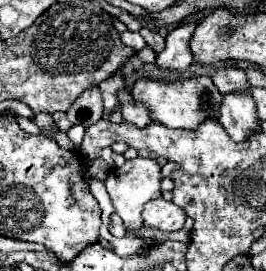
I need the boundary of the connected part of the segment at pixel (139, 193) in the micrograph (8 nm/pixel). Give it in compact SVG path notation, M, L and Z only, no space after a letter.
M136 157L132 161L126 161L122 167L118 169L112 169L108 173L108 179L104 181L106 185L106 191L114 203L114 211L120 215L120 219L124 221L124 227L126 229L140 229L142 227L142 207L144 203L152 201L152 199L158 199L162 193L160 193L160 165L156 163L156 159L142 159L142 157Z

